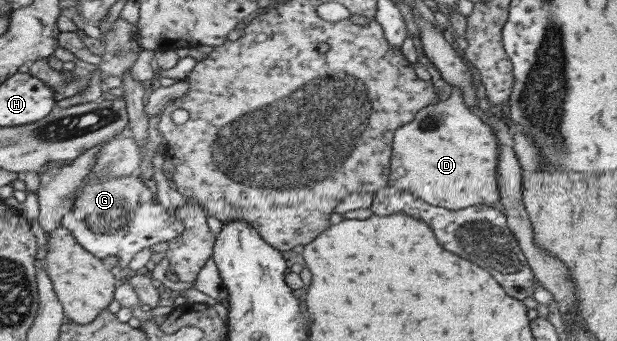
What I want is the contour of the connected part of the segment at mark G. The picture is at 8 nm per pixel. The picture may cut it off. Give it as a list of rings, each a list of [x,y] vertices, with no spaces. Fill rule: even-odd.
[[[137,174],[88,179],[88,183],[82,184],[80,193],[69,211],[61,217],[59,225],[68,229],[77,243],[94,257],[117,256],[114,271],[118,274],[125,271],[130,259],[144,247],[160,241],[168,243],[184,231],[181,221],[154,201],[152,193]]]

